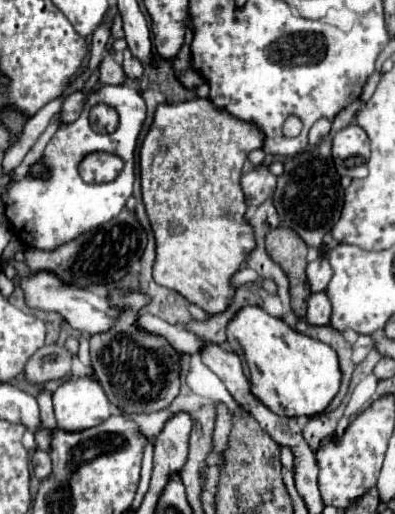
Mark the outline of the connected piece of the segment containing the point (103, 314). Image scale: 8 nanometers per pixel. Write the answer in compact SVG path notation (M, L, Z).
M31 272L31 276L19 278L17 280L19 288L25 294L25 304L33 310L49 310L49 312L57 312L63 316L63 320L83 332L83 334L99 334L109 330L109 326L115 322L117 312L113 308L109 308L105 296L101 296L95 288L81 288L77 284L67 284L63 282L55 272Z

